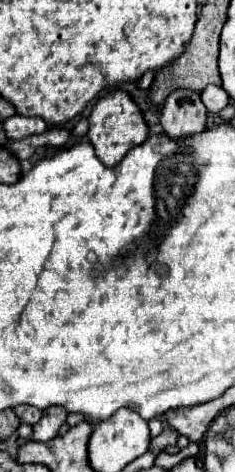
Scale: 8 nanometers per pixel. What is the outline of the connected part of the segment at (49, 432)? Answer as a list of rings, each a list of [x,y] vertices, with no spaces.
[[[47,407],[47,411],[43,411],[41,421],[37,425],[33,425],[33,435],[29,439],[31,441],[49,441],[49,439],[57,437],[65,419],[67,419],[67,411],[63,411],[63,407]]]

